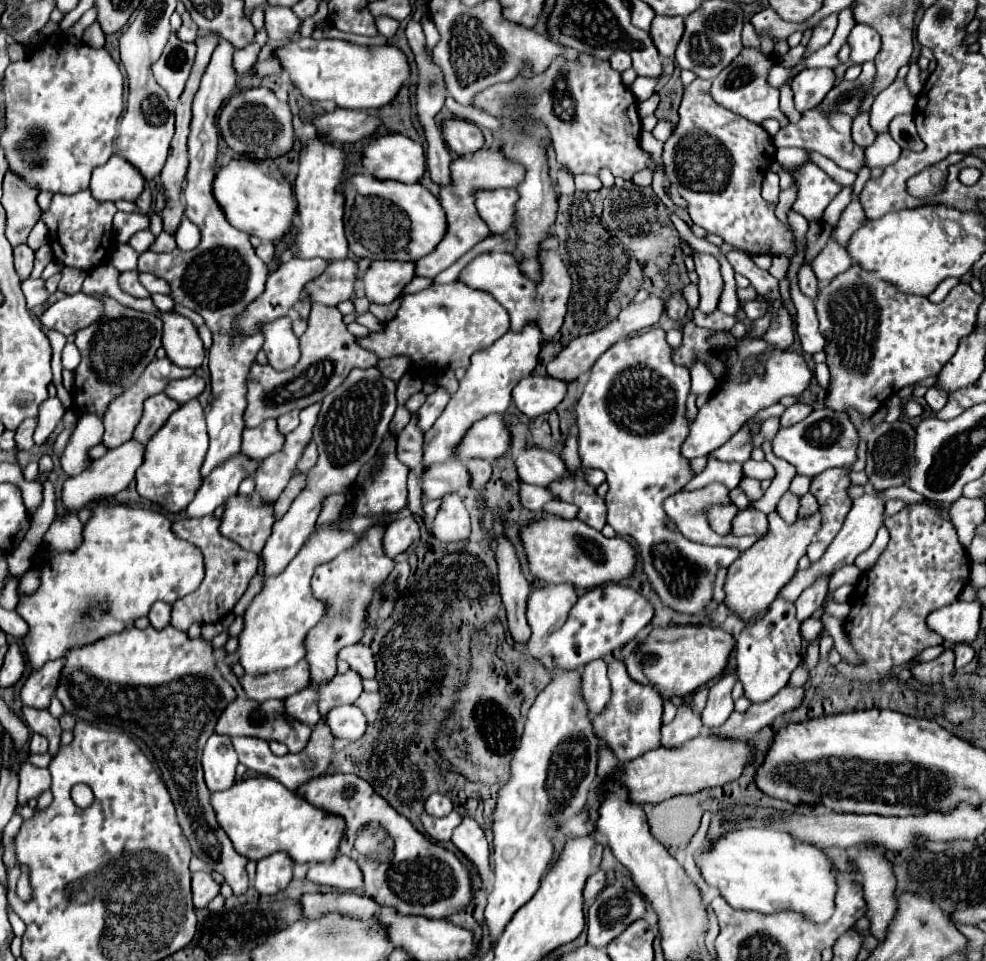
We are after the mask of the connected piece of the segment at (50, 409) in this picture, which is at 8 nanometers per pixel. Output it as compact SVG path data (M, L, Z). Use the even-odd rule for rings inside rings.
M49 398L47 402L43 402L43 406L39 408L39 426L35 428L33 434L35 446L43 446L47 442L49 434L55 430L63 414L65 414L65 406L59 398Z

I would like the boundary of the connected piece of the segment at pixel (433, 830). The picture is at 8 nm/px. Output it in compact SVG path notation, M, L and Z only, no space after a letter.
M423 812L423 816L421 816L421 822L423 822L423 826L425 826L425 832L433 838L433 840L437 840L437 842L449 842L451 840L451 834L453 834L453 830L461 824L461 814L459 812L451 812L451 814L447 814L445 818L431 818L431 816L427 816L425 812Z

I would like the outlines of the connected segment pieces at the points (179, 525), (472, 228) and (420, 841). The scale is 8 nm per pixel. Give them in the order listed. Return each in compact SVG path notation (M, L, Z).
M213 514L203 516L203 518L183 518L173 524L173 532L179 538L197 546L205 556L205 580L201 582L201 586L195 592L187 594L185 598L181 598L179 602L173 604L171 626L179 628L179 630L187 630L193 622L201 622L201 624L219 622L225 614L229 614L233 610L237 600L247 590L249 580L257 572L257 558L259 556L253 552L241 550L235 542L225 538L219 532L219 526L221 526L221 520L215 518Z
M497 144L483 146L471 156L461 156L451 162L451 182L439 186L439 202L447 216L447 232L433 252L417 260L417 276L435 278L439 272L449 268L457 258L469 252L477 242L491 236L487 224L475 208L475 192L479 190L497 190L497 188L515 188L525 180L525 168L517 162L511 162Z
M339 772L321 774L299 786L297 794L309 804L345 820L339 854L353 858L363 870L365 894L369 898L389 904L401 914L419 914L429 918L455 914L471 900L469 872L457 856L419 834L407 818L397 814L359 776Z

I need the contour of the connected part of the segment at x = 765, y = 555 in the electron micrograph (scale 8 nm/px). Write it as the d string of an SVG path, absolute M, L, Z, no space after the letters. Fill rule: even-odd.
M771 512L767 534L759 538L751 548L741 552L741 556L729 566L725 584L725 604L739 618L751 618L751 614L757 614L757 610L765 610L775 600L775 594L783 588L783 582L787 582L787 578L795 574L797 562L805 556L807 546L815 540L819 526L819 512L805 518L797 518L793 524L787 524L777 512Z

